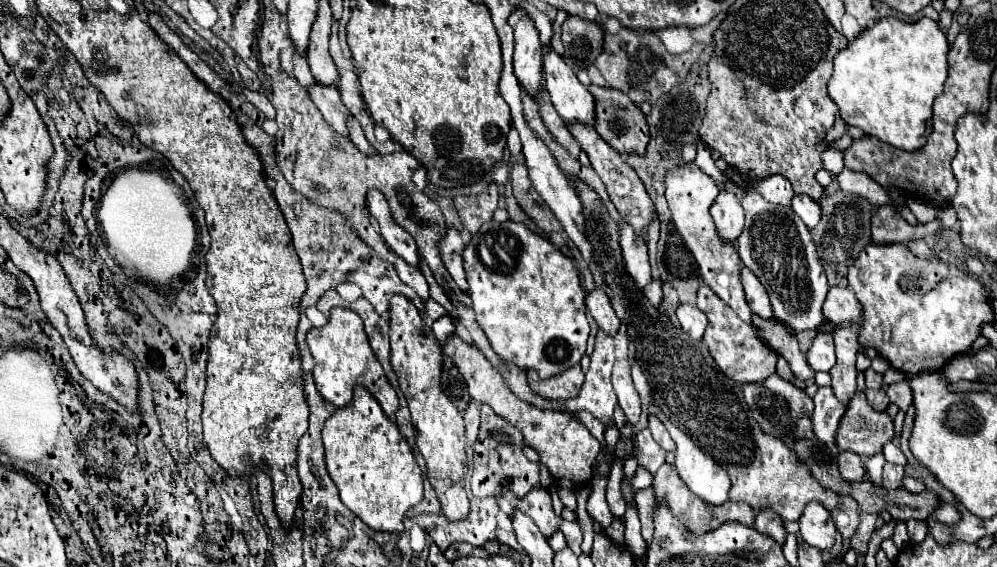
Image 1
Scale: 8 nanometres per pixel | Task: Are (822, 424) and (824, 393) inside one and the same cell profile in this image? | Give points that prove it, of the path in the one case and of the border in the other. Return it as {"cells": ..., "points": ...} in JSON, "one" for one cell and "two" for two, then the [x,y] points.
{"cells":"one","points":[[817,402]]}

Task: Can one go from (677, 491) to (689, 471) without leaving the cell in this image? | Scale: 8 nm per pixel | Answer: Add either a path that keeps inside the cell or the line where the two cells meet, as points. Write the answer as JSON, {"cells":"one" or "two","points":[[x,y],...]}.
{"cells":"two","points":[[674,465],[681,480],[699,498],[702,498],[710,505],[721,505],[728,501]]}

